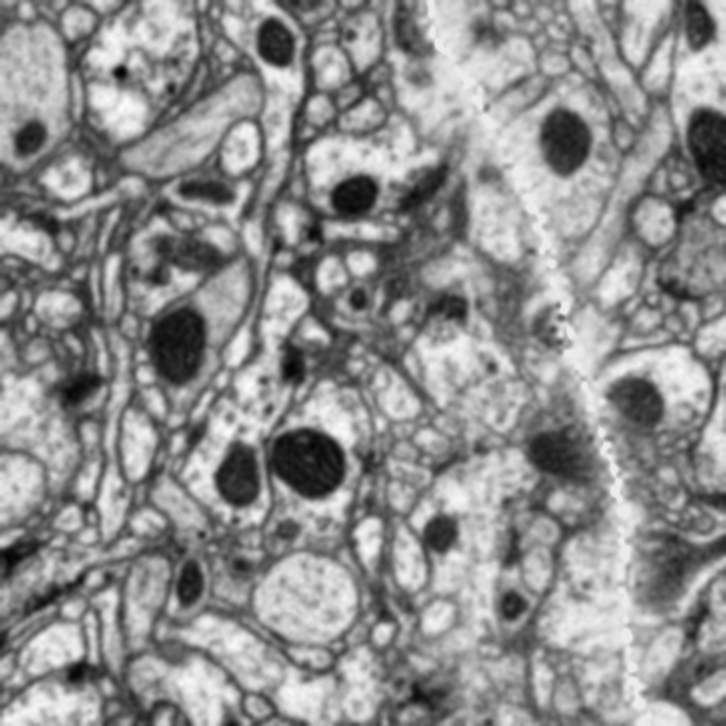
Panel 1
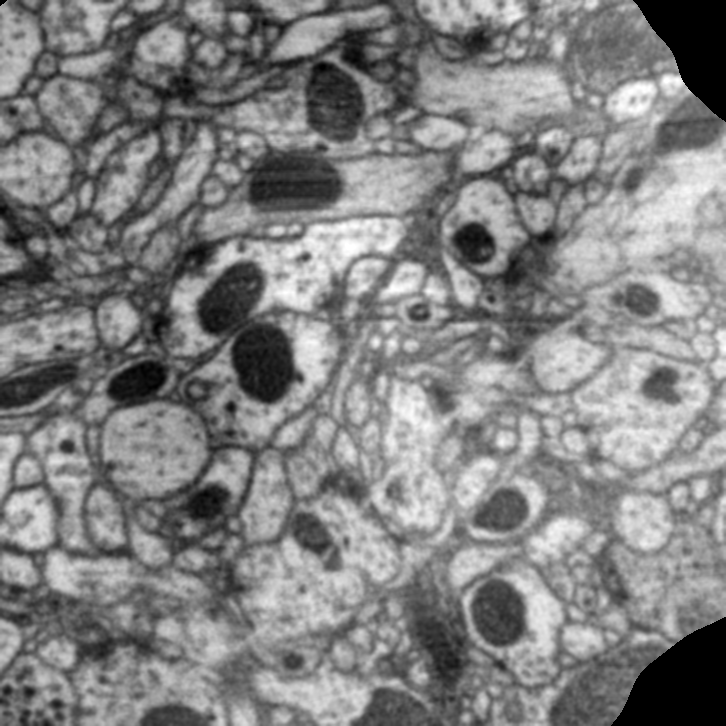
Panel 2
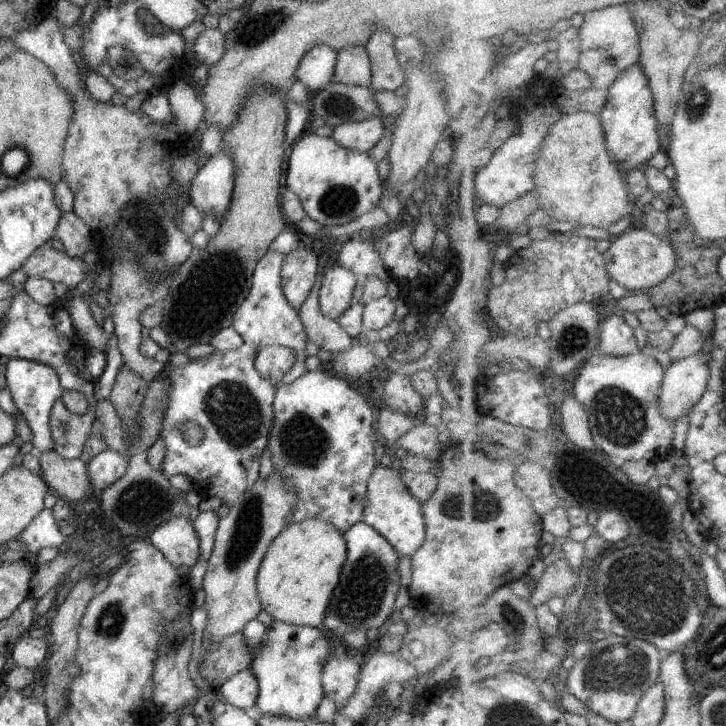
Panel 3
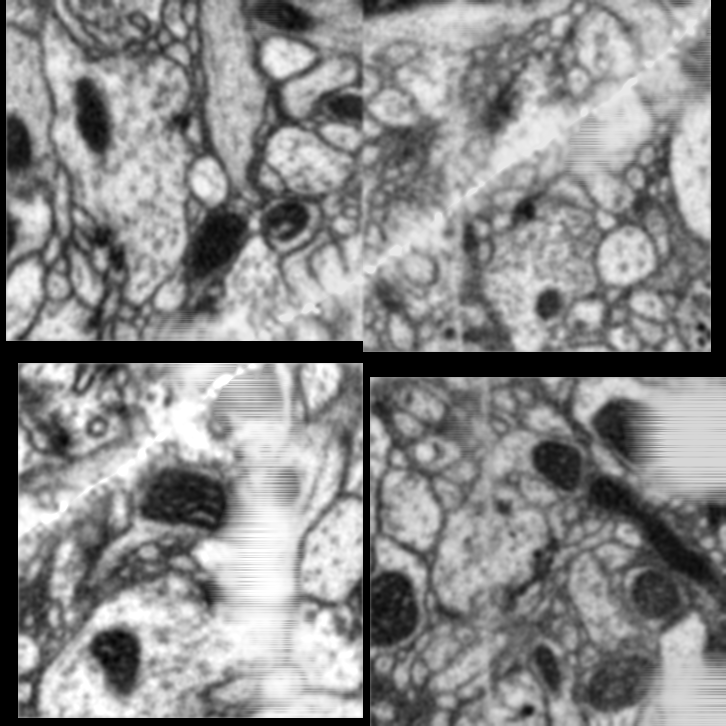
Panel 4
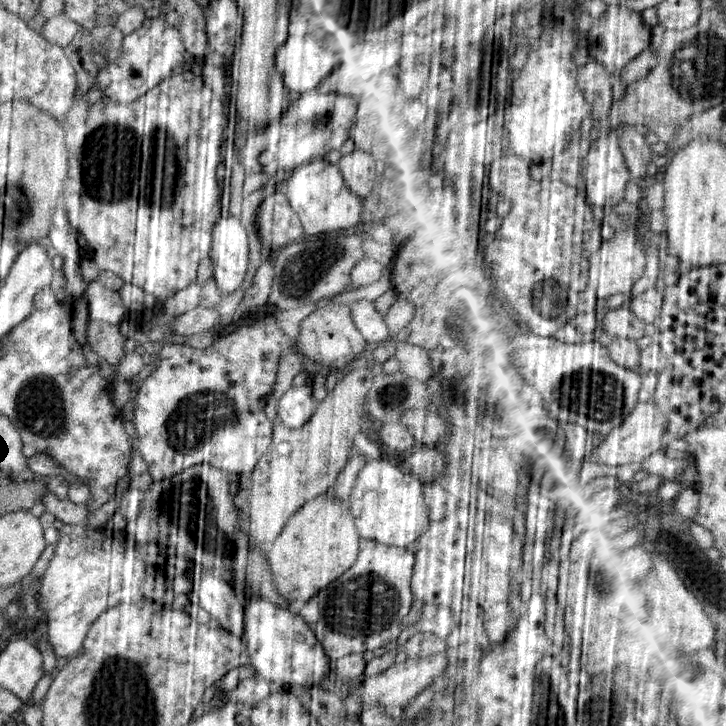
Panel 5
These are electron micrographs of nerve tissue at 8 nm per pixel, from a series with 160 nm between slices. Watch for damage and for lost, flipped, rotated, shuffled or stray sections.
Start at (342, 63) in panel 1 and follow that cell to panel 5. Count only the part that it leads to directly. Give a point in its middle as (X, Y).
(301, 63)

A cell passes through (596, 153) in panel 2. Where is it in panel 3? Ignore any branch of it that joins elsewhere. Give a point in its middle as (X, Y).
(352, 68)

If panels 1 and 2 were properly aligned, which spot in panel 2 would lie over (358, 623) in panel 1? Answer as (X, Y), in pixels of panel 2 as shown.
(164, 515)

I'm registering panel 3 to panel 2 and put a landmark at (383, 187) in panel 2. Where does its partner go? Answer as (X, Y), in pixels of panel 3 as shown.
(243, 242)

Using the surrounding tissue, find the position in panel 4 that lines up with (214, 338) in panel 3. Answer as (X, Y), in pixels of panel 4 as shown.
(215, 301)

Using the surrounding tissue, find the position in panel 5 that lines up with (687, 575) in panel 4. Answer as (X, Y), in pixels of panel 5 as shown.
(669, 556)

